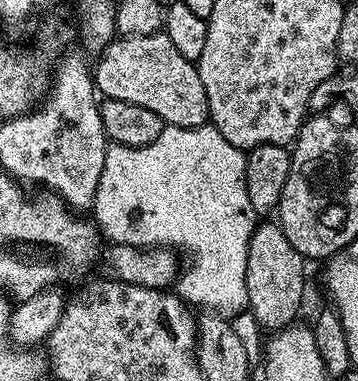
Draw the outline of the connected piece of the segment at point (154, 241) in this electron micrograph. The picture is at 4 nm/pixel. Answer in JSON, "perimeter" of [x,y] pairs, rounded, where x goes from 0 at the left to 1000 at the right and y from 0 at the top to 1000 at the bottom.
{"perimeter":[[[587,320],[561,328],[556,336],[483,336],[475,331],[461,331],[450,341],[450,352],[439,352],[439,362],[427,362],[427,373],[416,373],[413,378],[391,378],[385,383],[369,383],[363,378],[335,378],[330,373],[313,375],[307,386],[299,391],[299,402],[293,404],[293,430],[288,444],[282,446],[282,467],[271,478],[271,509],[265,512],[265,533],[260,538],[260,559],[265,556],[265,567],[260,564],[263,580],[271,585],[271,596],[285,612],[291,622],[299,619],[310,627],[307,638],[313,643],[330,640],[358,640],[366,648],[399,651],[399,654],[433,654],[433,651],[464,651],[480,656],[503,656],[500,651],[514,651],[517,659],[534,669],[534,696],[520,703],[517,711],[497,727],[494,735],[494,772],[511,787],[520,787],[525,801],[547,803],[545,798],[559,798],[567,806],[567,814],[575,814],[581,822],[620,829],[626,835],[656,835],[656,827],[665,824],[668,816],[682,816],[690,808],[690,764],[684,761],[684,698],[690,696],[690,680],[696,677],[696,625],[704,614],[709,614],[718,596],[718,562],[707,551],[707,538],[696,530],[696,499],[684,499],[684,425],[690,423],[690,399],[670,394],[662,383],[651,383],[651,373],[637,373],[620,352],[603,341]]]}

